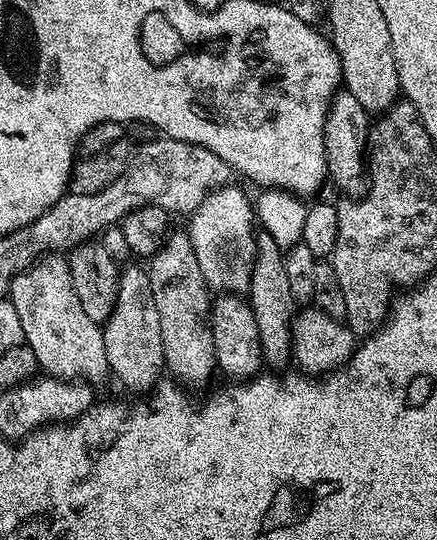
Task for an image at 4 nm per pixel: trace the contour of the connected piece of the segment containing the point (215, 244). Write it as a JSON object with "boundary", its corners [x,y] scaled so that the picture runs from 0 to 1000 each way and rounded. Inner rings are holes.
{"boundary":[[[542,341],[508,344],[460,374],[432,398],[430,431],[439,467],[467,504],[467,519],[483,539],[561,546],[572,533],[581,452],[586,446],[586,398],[570,367]]]}

